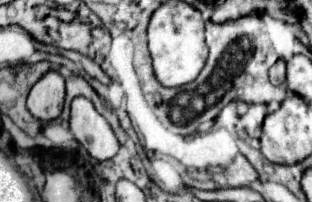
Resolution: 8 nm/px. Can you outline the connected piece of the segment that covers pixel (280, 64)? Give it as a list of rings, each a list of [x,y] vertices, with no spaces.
[[[278,60],[278,62],[270,68],[270,80],[272,80],[272,84],[276,84],[276,86],[284,84],[284,80],[286,80],[286,62],[284,62],[284,60]]]

